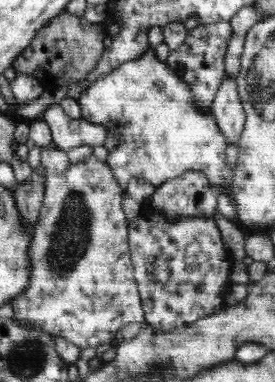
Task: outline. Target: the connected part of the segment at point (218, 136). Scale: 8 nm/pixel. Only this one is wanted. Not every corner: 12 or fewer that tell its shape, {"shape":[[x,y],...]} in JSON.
{"shape":[[151,47],[97,79],[82,119],[120,138],[123,190],[206,174],[220,213],[229,144]]}

